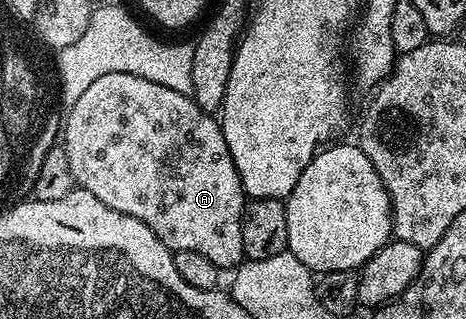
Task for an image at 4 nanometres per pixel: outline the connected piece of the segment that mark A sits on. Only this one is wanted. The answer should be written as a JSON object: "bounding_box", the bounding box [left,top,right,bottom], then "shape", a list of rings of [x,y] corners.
{"bounding_box":[61,72,245,268],"shape":[[[125,72],[110,75],[110,82],[111,106],[72,105],[71,111],[66,111],[65,121],[61,126],[61,144],[69,156],[69,168],[73,168],[76,187],[97,196],[97,200],[101,200],[101,204],[105,204],[125,216],[133,216],[137,220],[141,220],[141,224],[149,227],[173,252],[176,250],[201,252],[201,256],[209,256],[209,260],[213,260],[213,264],[217,264],[220,268],[238,266],[240,262],[244,261],[241,224],[243,223],[245,195],[239,173],[233,164],[233,156],[229,156],[229,148],[225,144],[222,125],[210,113],[203,111],[191,96],[173,92],[173,88],[165,88],[165,84],[153,84],[153,80],[145,80],[141,76],[133,76]]]}

